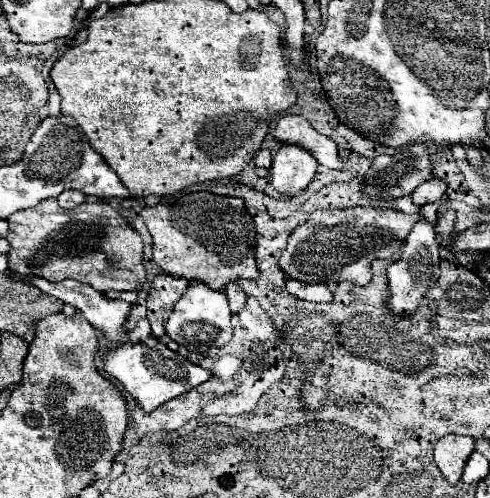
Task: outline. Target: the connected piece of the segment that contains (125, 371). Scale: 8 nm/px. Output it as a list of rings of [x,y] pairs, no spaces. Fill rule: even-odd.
[[[148,337],[140,343],[122,343],[114,349],[108,349],[104,355],[104,371],[112,375],[140,405],[146,413],[152,413],[162,403],[190,391],[192,387],[204,383],[210,379],[210,371],[202,369],[200,365],[190,363],[188,359],[180,357],[178,353],[170,351],[164,343],[160,343],[156,337]]]

